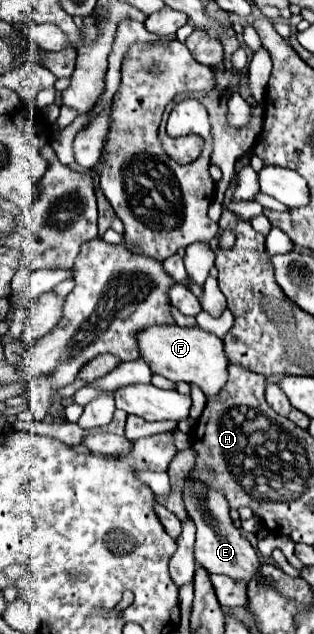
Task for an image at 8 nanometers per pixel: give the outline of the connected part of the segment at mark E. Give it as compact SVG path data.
M187 479L185 481L185 509L193 517L197 525L197 541L195 541L195 563L199 567L205 567L207 573L223 573L237 581L249 583L259 567L259 559L251 543L241 535L239 529L233 527L233 521L229 517L229 505L225 497L217 491L207 489L203 483Z

